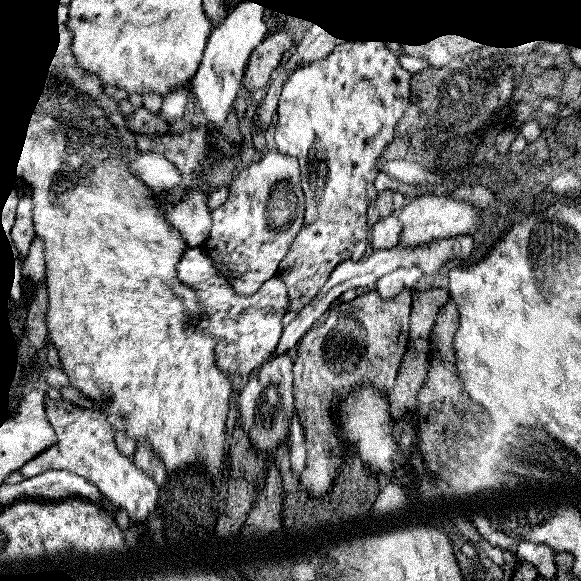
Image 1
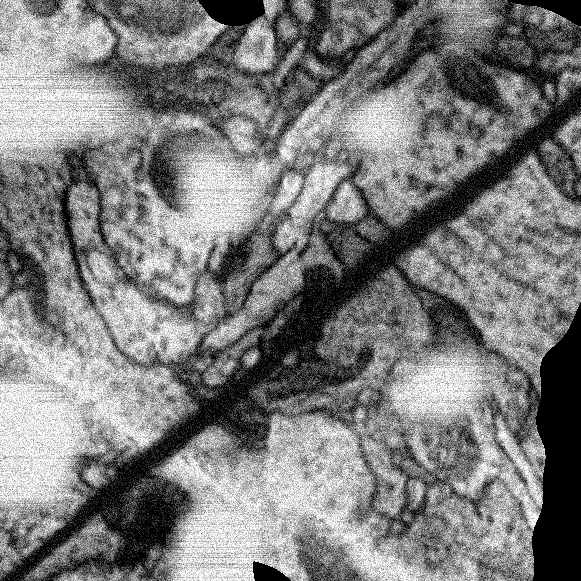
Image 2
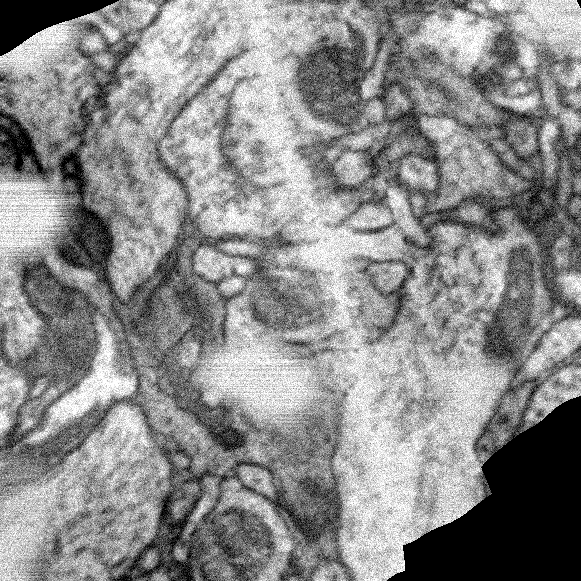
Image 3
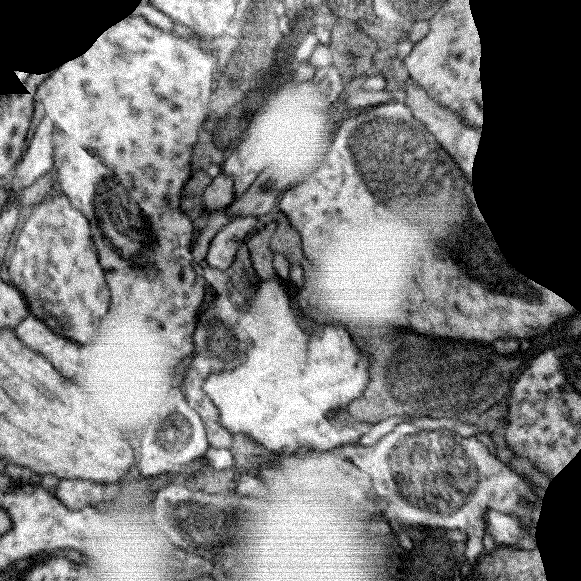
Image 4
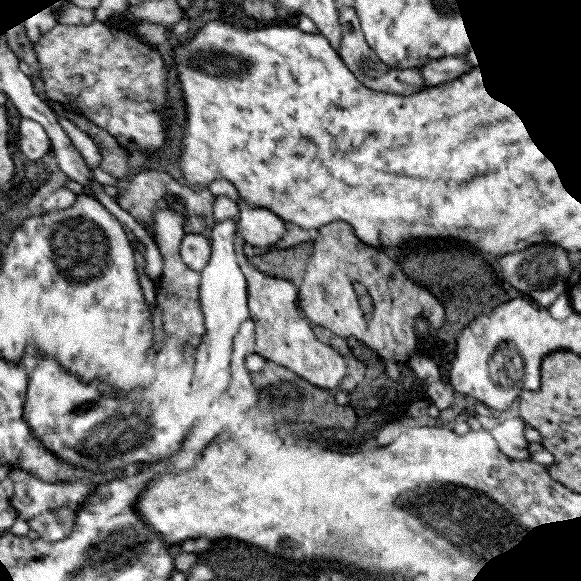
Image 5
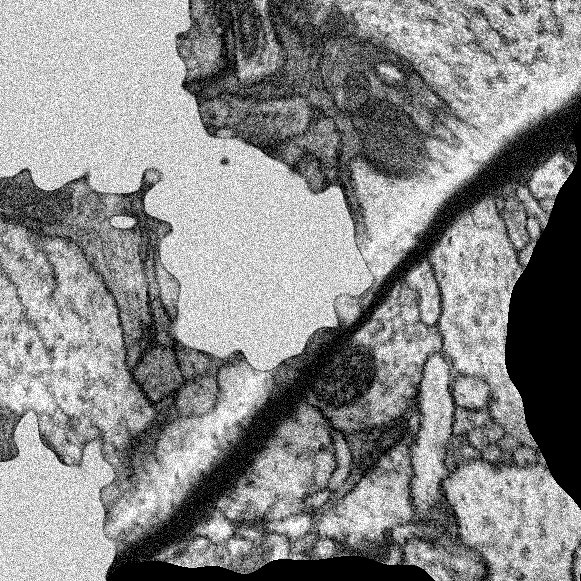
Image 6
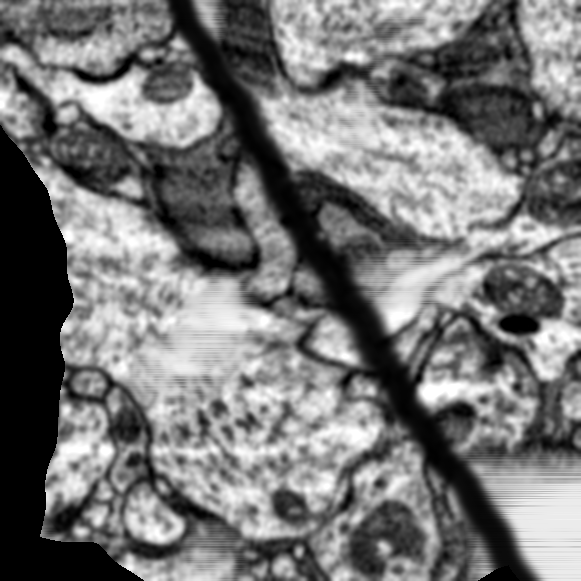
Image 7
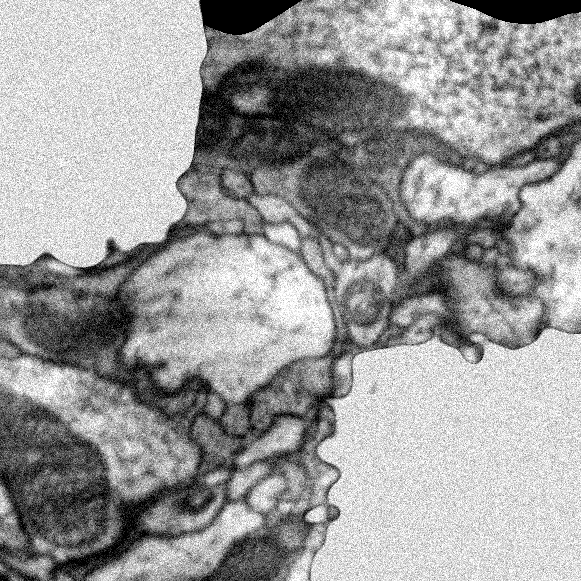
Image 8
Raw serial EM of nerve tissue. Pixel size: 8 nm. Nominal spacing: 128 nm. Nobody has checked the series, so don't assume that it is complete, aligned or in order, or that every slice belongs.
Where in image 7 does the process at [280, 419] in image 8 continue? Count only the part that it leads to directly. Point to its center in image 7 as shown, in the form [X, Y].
[343, 339]

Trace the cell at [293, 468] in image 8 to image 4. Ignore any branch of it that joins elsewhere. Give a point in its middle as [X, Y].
[190, 201]

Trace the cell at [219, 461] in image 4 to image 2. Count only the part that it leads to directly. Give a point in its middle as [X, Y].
[251, 358]

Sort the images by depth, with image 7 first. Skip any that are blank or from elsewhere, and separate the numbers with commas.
7, 5, 2, 3, 6, 1, 4, 8

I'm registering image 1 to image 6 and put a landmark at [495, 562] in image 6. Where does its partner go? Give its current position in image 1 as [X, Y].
[170, 10]

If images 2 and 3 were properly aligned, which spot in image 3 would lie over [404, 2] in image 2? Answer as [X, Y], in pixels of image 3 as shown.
[558, 155]

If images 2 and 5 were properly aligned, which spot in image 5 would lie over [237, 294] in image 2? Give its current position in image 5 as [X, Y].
[196, 316]

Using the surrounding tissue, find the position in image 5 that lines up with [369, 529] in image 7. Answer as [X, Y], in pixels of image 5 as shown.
[100, 79]

